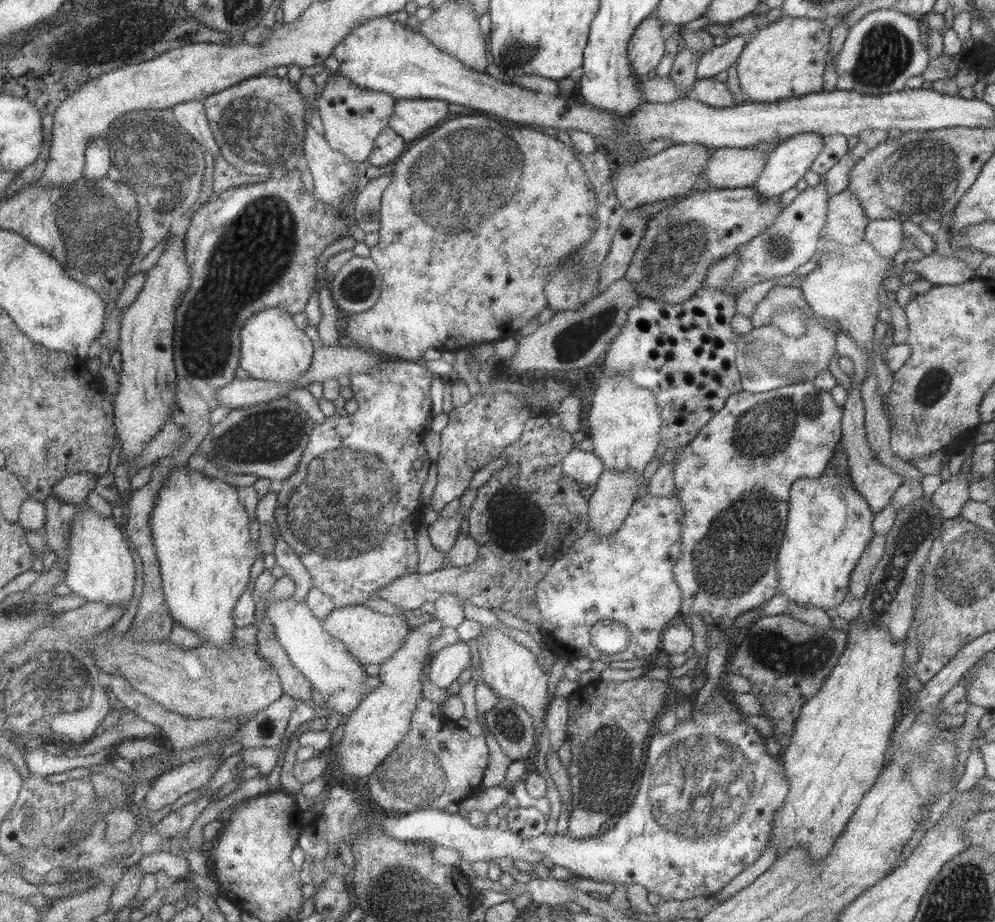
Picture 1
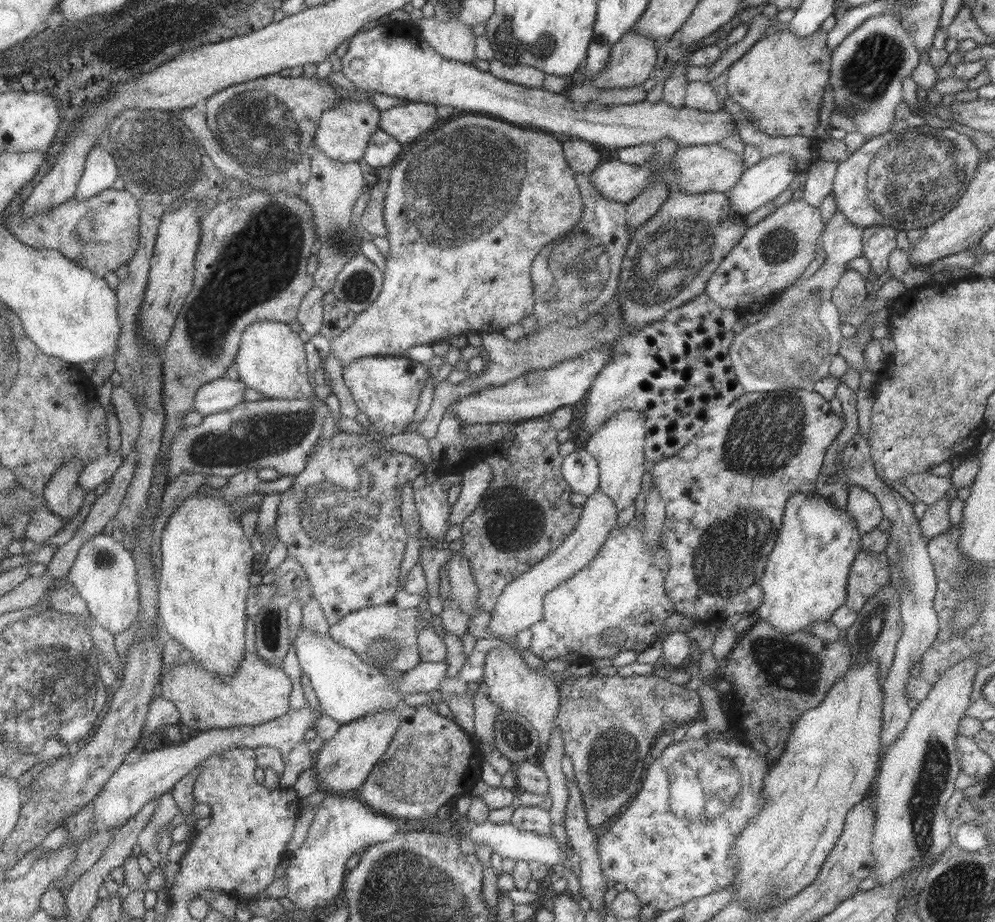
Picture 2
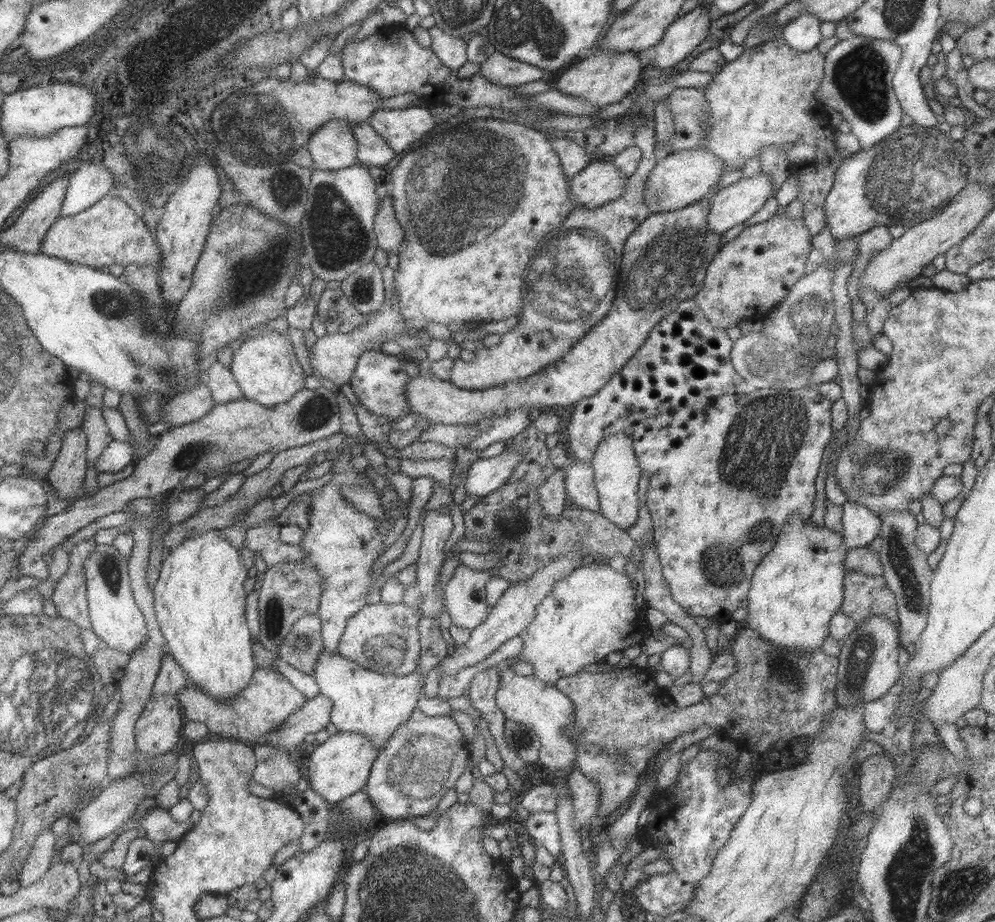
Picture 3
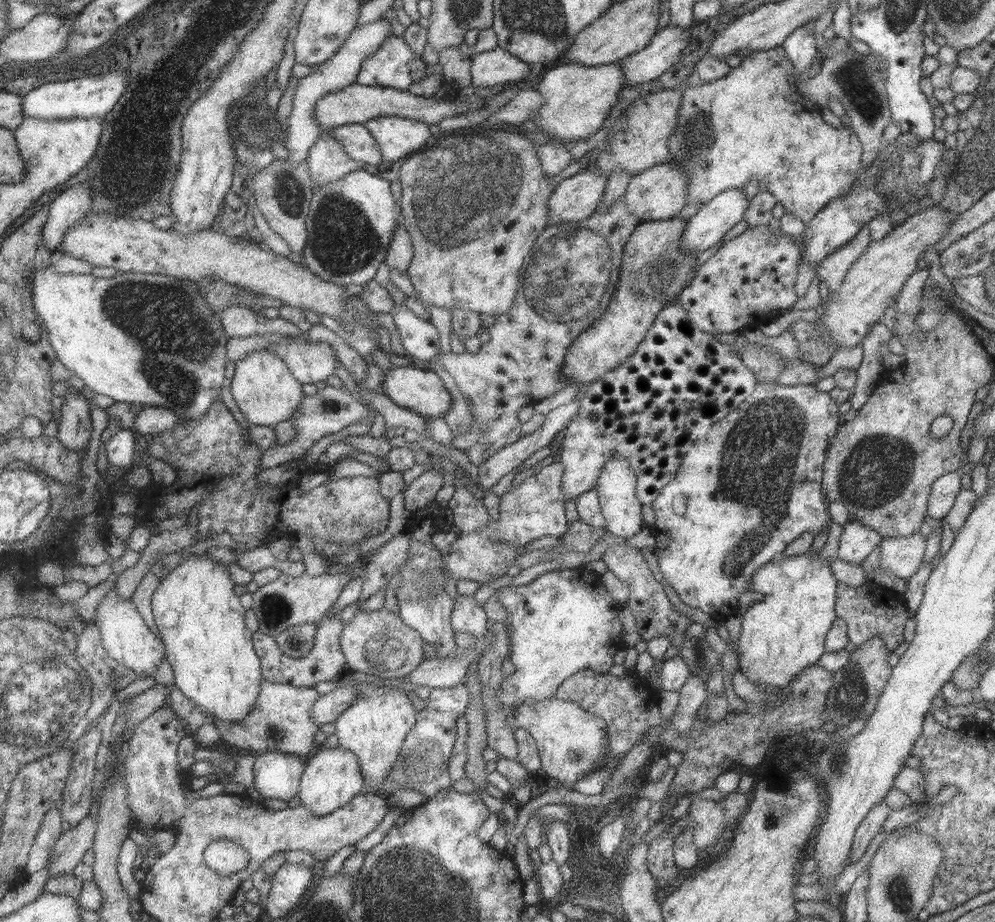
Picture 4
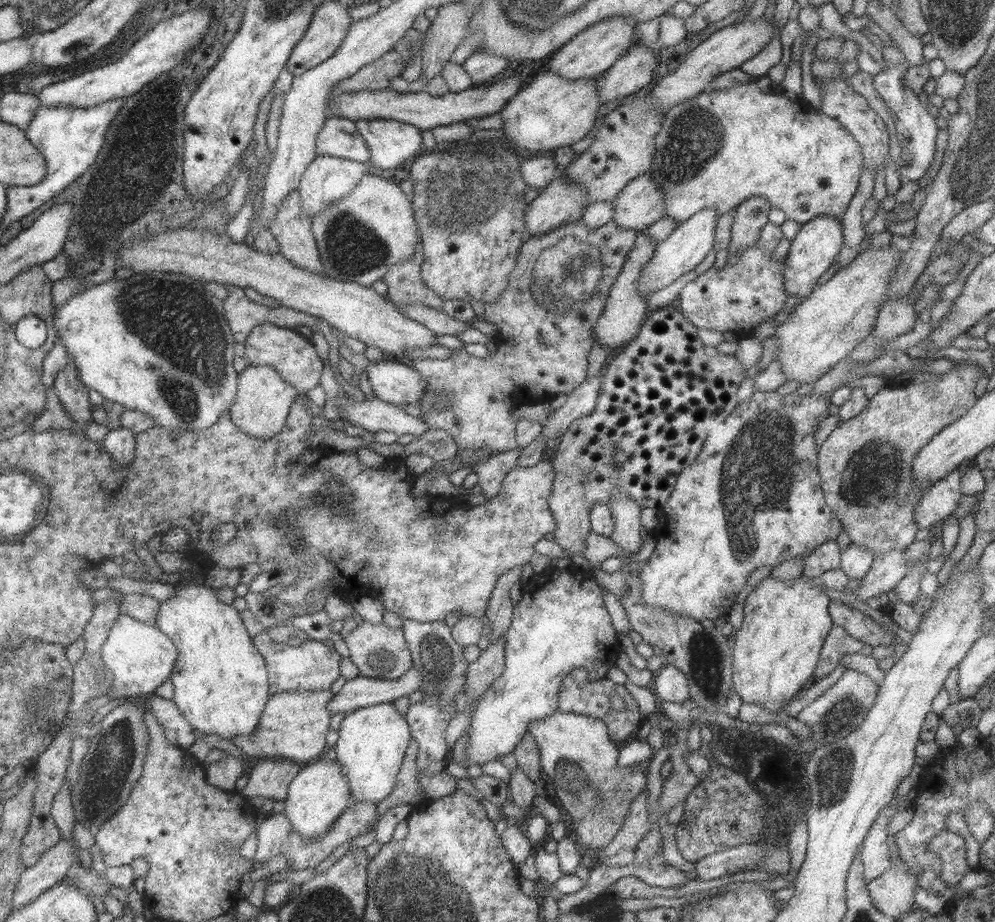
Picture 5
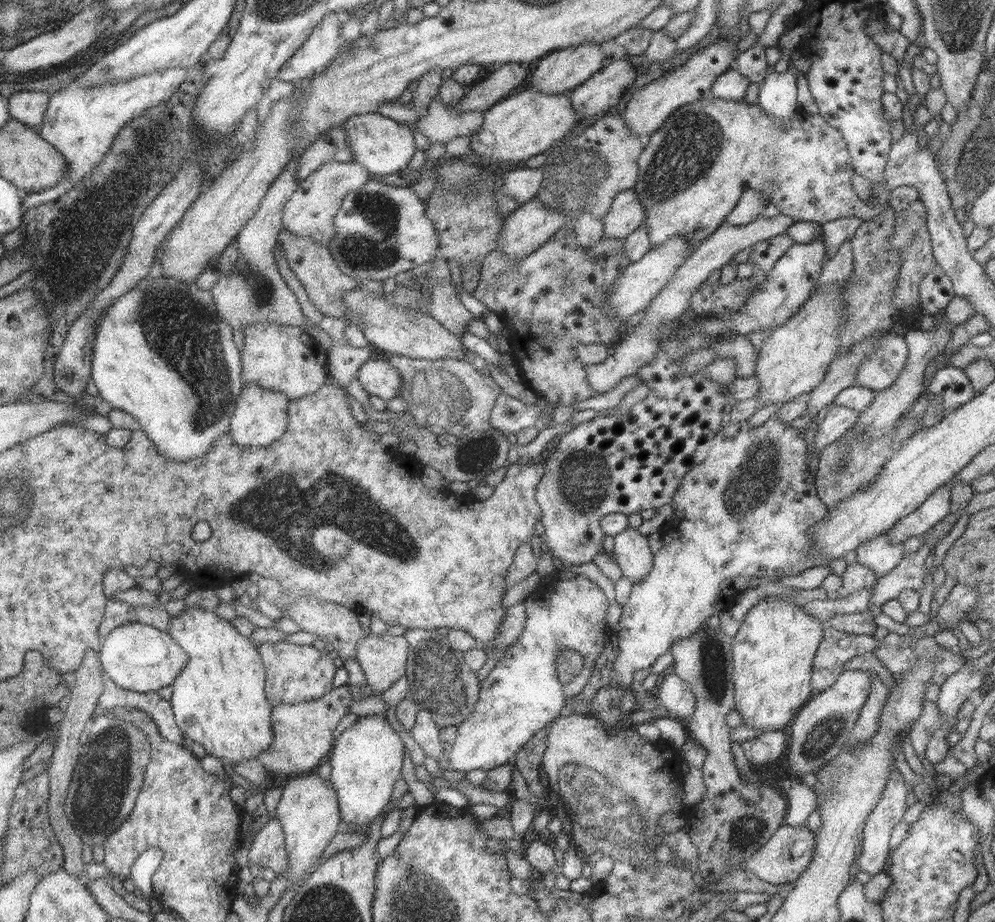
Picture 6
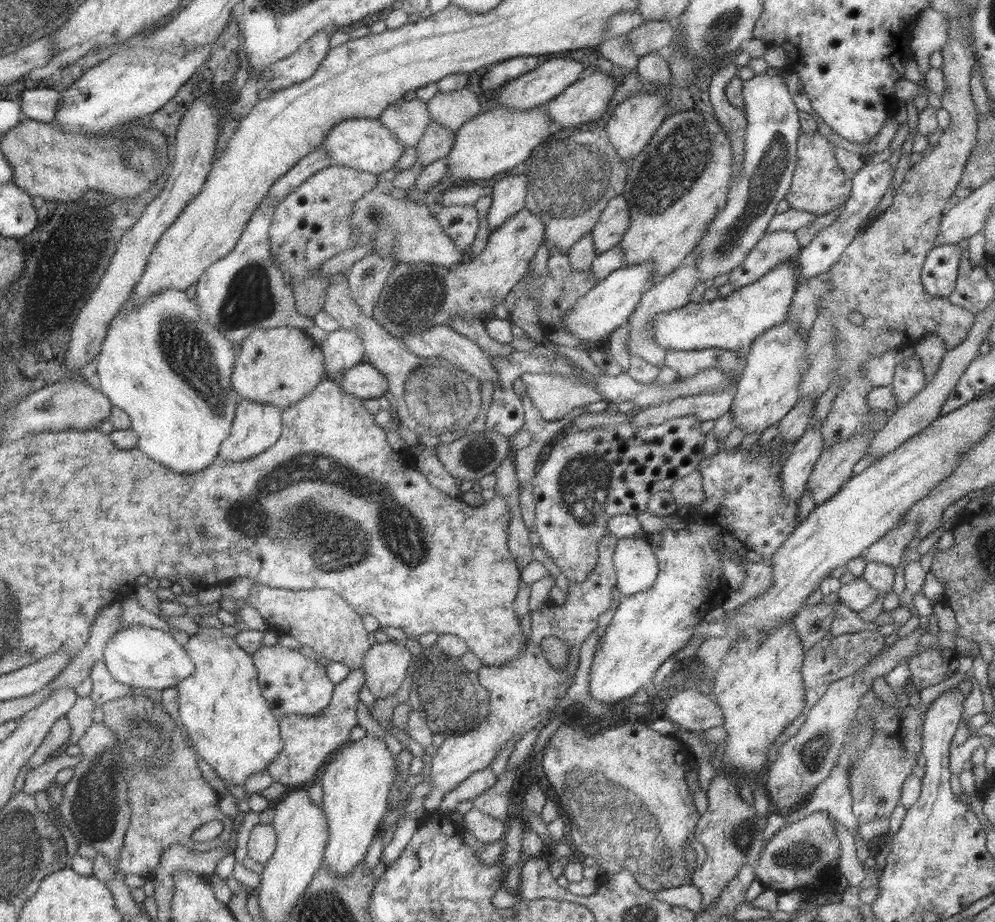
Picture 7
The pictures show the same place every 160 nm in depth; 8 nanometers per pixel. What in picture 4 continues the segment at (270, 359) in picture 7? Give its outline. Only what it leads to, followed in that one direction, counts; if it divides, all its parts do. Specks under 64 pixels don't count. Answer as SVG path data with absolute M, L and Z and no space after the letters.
M294 339L293 342L278 342L267 346L270 351L279 356L287 370L299 384L315 384L334 377L334 350L326 342L310 343L307 340Z

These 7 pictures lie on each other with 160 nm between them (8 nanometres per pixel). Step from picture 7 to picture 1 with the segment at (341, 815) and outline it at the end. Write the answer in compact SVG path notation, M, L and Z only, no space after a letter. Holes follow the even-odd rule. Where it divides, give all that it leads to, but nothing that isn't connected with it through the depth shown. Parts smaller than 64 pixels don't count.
M287 597L271 601L266 606L264 616L274 624L274 635L293 666L309 680L312 688L321 694L329 708L340 715L350 713L367 694L363 687L363 678L367 674L361 668L360 662L347 653L341 640L325 632L320 620L313 616L304 600ZM458 639L455 644L449 644L431 655L425 668L426 678L440 689L446 689L470 664L470 658L467 642Z

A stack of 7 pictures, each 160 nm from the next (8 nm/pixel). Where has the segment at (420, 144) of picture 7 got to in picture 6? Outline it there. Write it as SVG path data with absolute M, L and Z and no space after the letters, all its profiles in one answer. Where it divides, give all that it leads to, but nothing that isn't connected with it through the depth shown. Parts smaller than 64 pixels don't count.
M439 94L433 96L426 114L416 121L415 128L423 133L430 142L444 142L456 136L470 136L484 119L484 113L478 110L469 112L454 112L445 108Z

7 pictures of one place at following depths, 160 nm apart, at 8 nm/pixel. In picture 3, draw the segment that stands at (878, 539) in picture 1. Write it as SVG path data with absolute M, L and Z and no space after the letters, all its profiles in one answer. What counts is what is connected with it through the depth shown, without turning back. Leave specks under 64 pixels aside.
M846 571L840 611L858 624L871 615L885 615L898 630L896 602L886 587L883 575L869 576L861 571Z

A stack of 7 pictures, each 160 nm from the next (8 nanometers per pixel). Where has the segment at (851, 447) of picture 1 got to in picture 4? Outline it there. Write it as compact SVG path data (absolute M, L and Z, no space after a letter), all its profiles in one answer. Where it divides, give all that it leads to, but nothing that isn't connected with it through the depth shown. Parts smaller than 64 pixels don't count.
M853 515L842 524L838 542L838 558L850 563L861 563L883 537L872 528L865 526Z

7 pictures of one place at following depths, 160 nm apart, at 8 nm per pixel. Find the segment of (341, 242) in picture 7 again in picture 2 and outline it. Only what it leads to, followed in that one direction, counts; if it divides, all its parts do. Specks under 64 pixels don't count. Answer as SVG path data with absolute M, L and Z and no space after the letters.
M349 98L339 99L331 108L326 108L318 120L317 130L312 140L330 159L346 163L358 163L362 159L370 136L379 129L380 111L367 101L354 101Z

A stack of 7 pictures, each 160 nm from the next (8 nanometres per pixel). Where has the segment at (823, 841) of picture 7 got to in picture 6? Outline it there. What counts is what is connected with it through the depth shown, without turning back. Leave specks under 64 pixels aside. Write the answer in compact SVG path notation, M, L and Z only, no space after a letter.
M779 825L765 844L753 852L749 858L741 859L739 869L753 873L759 880L770 885L791 883L801 875L801 872L809 866L813 858L813 846L815 846L815 834L806 827L793 828L787 825Z

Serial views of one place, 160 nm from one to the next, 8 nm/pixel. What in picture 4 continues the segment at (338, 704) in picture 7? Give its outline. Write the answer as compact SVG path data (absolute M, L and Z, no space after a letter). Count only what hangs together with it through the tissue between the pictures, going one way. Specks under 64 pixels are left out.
M261 679L253 706L241 720L228 721L212 716L218 735L230 746L251 750L258 754L284 752L296 757L309 756L308 752L317 746L313 736L319 726L311 720L310 708L319 695L311 687L294 687Z

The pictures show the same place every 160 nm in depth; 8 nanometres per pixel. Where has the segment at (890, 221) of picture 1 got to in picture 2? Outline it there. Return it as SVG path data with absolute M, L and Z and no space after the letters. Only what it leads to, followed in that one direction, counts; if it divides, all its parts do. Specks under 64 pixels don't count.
M871 225L862 229L862 255L869 262L870 272L878 276L887 270L887 256L897 248L896 229Z

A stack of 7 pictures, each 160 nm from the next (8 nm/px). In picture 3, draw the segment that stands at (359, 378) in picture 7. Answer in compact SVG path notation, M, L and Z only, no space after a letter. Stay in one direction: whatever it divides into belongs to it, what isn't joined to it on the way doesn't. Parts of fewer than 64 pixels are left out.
M711 199L695 201L693 204L688 204L683 208L676 208L672 211L663 211L663 212L654 212L649 213L645 220L641 221L641 224L638 224L631 234L629 234L628 239L625 240L623 247L622 258L619 261L618 270L617 270L617 284L616 291L612 300L612 305L608 313L591 329L588 330L570 349L569 352L566 352L565 355L549 364L546 368L542 368L541 371L535 372L529 378L521 379L521 382L507 382L503 386L491 387L485 390L465 390L457 388L457 386L451 384L449 381L439 380L438 378L431 378L431 376L418 376L416 378L409 378L405 389L403 389L403 396L405 396L405 402L409 404L411 412L416 412L418 416L428 422L429 424L451 424L451 425L461 425L465 427L466 425L473 426L477 421L487 418L487 416L501 416L505 411L513 411L515 409L527 409L533 413L533 407L537 411L543 410L560 410L565 406L569 406L573 403L577 403L580 399L593 396L597 393L613 376L617 370L621 370L623 364L629 361L629 358L633 357L633 353L636 351L638 346L643 344L646 334L655 326L664 316L667 316L670 312L673 312L673 309L682 301L688 298L693 297L697 292L701 290L704 276L706 273L706 268L709 262L713 260L713 256L718 253L718 248L720 247L719 240L721 240L720 234L711 232L708 229L708 224L706 223L706 218L708 217L710 206L712 206Z

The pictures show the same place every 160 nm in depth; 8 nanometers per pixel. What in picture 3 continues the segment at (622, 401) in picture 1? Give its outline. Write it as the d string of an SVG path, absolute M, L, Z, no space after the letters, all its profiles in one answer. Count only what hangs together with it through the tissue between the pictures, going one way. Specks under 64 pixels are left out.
M621 432L605 436L597 444L590 465L594 470L594 485L600 507L598 513L619 528L627 530L638 517L637 480L642 474L633 444L631 444L631 436L625 436Z

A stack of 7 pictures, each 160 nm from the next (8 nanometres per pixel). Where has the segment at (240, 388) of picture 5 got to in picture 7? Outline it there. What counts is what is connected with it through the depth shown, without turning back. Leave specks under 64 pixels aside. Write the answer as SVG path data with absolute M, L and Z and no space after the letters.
M239 399L229 435L221 442L218 456L226 461L249 460L275 444L282 430L282 410L277 406Z

